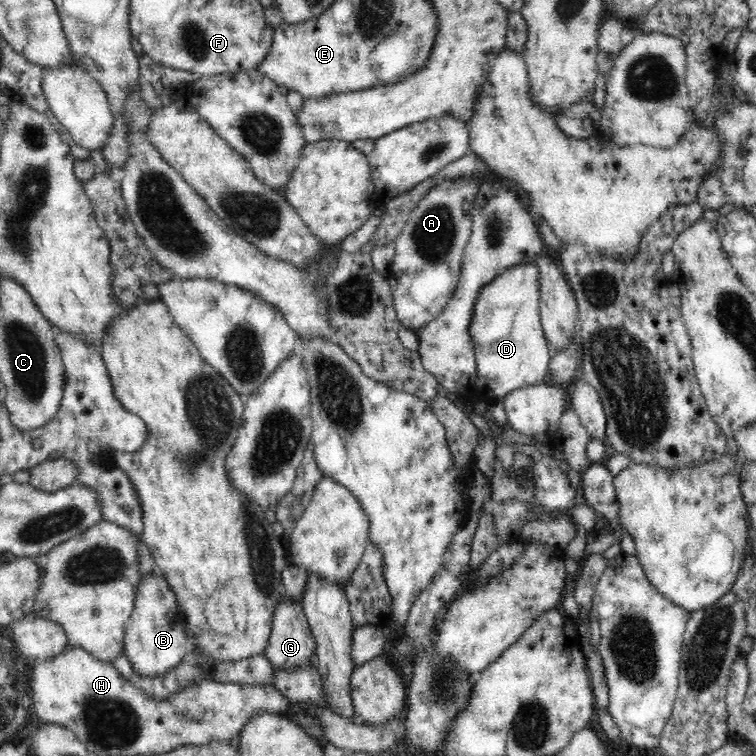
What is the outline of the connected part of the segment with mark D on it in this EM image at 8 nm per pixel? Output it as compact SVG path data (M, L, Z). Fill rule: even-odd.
M535 263L508 267L480 290L476 300L469 332L476 353L477 387L503 400L514 390L547 381L553 356L541 324L541 284Z

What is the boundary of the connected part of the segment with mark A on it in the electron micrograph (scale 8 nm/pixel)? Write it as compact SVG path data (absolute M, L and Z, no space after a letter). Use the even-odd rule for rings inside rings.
M462 177L459 179L446 179L438 183L434 188L431 188L424 198L415 206L415 209L410 213L408 222L400 236L396 238L393 256L393 262L390 265L390 275L388 276L389 283L392 291L393 304L399 323L403 328L408 330L418 331L424 325L434 321L436 316L424 318L420 316L420 304L414 298L414 278L420 276L420 272L424 270L424 266L436 266L438 262L446 262L448 266L462 266L462 256L468 244L472 228L472 206L474 206L474 198L483 184L480 177Z

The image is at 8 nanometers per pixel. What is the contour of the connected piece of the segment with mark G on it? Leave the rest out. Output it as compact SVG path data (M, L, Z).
M285 597L280 600L274 608L274 616L272 616L272 634L266 646L265 655L270 659L274 668L282 670L282 668L301 668L308 666L316 656L316 641L301 603L294 602L293 600Z

